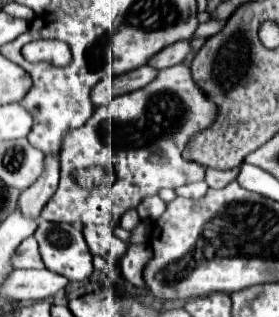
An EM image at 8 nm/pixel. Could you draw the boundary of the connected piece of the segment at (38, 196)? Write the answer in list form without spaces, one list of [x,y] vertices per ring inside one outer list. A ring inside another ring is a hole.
[[[46,155],[42,177],[30,185],[30,189],[24,189],[18,199],[18,211],[26,213],[28,217],[38,217],[42,207],[50,201],[50,197],[58,189],[58,173],[60,173],[60,157]]]

